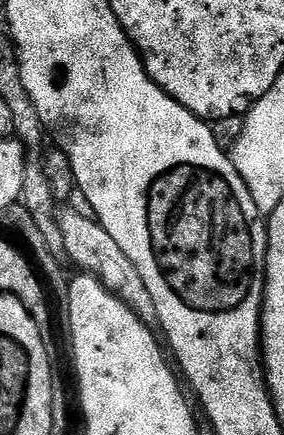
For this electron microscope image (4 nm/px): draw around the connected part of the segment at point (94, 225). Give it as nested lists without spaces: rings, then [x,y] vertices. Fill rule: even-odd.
[[[73,210],[61,213],[60,223],[64,234],[65,257],[78,267],[85,275],[95,276],[100,283],[116,298],[120,298],[134,311],[145,324],[153,325],[158,319],[156,302],[152,302],[152,294],[148,294],[148,286],[144,286],[144,278],[140,278],[140,270],[132,266],[132,258],[120,250],[116,238],[104,230],[104,226],[95,218],[84,218]]]

